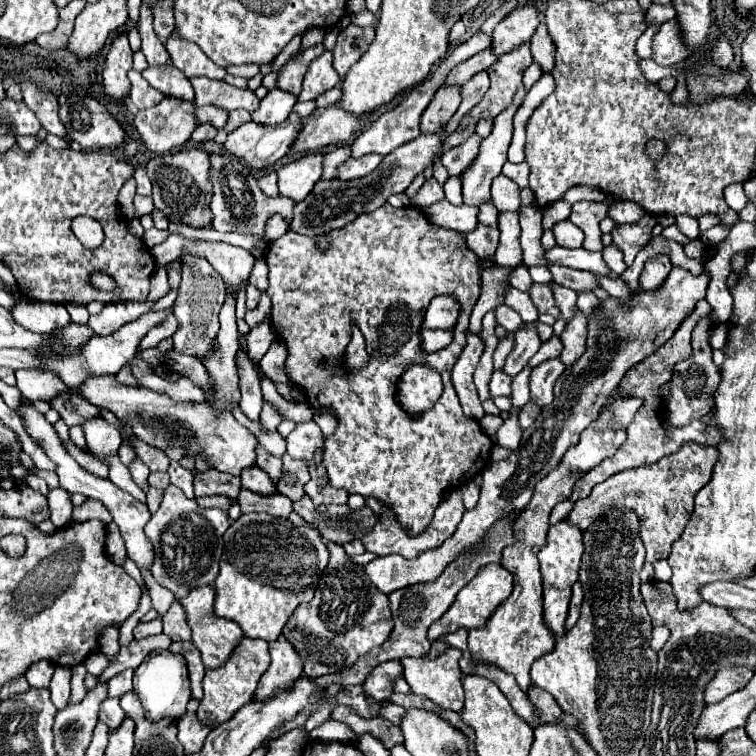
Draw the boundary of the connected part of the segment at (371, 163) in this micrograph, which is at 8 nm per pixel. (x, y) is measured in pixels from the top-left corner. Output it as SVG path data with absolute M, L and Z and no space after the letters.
M364 155L362 159L348 159L342 167L340 167L340 179L348 181L348 179L360 179L366 177L368 173L372 173L378 163L382 159L378 159L378 155Z

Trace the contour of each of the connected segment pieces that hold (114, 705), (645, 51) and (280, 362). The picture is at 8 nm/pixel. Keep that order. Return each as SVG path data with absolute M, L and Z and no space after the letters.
M110 697L102 703L100 713L98 713L98 719L104 721L104 723L110 727L110 731L114 731L114 729L122 723L124 717L126 717L126 715L122 715L122 707L120 707L118 699L110 699Z
M659 25L649 26L646 31L639 37L636 44L636 54L641 59L652 58L652 41L659 28Z
M274 339L270 349L268 349L268 353L262 357L260 367L272 381L288 383L284 363L286 363L286 345L282 343L282 339Z

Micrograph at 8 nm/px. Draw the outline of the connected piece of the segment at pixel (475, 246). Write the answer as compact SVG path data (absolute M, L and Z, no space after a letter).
M478 223L478 227L466 235L466 241L468 241L468 247L472 251L476 251L482 259L490 257L490 261L492 261L494 251L498 247L498 237L500 237L498 227L486 227L486 225Z

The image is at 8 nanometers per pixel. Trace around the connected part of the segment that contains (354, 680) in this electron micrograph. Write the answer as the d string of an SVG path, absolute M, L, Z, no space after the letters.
M498 521L490 533L488 533L488 539L486 539L486 545L480 545L476 551L470 551L468 555L462 555L460 559L454 561L454 565L450 569L446 569L434 583L426 583L426 585L418 585L418 587L406 587L406 589L400 589L400 591L394 591L388 595L390 599L390 609L392 609L392 615L394 615L394 629L388 637L388 641L378 647L378 649L372 649L368 651L366 655L358 657L358 663L354 663L354 667L342 671L342 673L334 673L334 675L324 675L324 677L318 677L318 679L312 679L316 687L322 687L326 689L328 685L332 683L340 683L342 687L346 685L358 685L366 679L366 675L380 663L384 661L390 661L390 659L400 659L400 657L424 657L428 655L430 651L430 641L426 637L426 631L428 627L438 621L446 611L448 607L452 605L456 593L478 573L478 569L482 565L488 565L488 563L498 563L500 559L500 553L502 549L508 545L508 543L514 543L514 533L512 533L512 521Z

